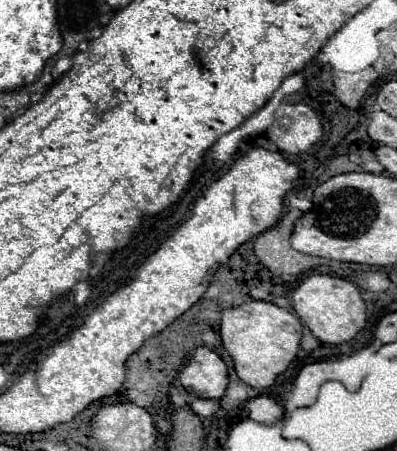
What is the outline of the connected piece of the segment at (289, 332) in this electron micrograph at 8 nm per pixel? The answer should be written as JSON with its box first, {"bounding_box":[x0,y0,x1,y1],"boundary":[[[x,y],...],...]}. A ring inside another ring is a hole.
{"bounding_box":[221,302,303,388],"boundary":[[[247,302],[237,308],[229,308],[221,316],[221,342],[231,354],[237,376],[253,388],[269,388],[279,374],[287,370],[299,350],[303,336],[301,320],[271,302]]]}

